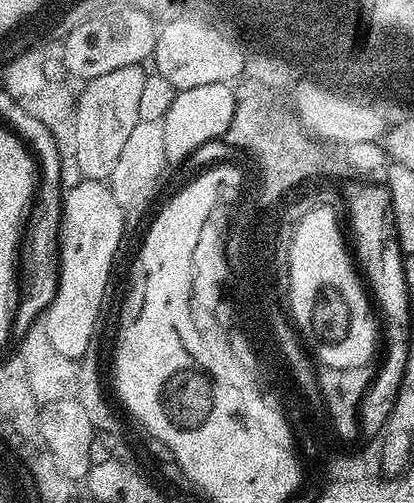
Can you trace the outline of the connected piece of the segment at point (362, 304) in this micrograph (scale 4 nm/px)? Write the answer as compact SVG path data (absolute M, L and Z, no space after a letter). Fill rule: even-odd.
M319 205L316 209L308 208L304 217L294 222L292 245L289 247L288 299L290 301L289 313L293 318L294 328L301 334L306 348L315 357L319 356L318 360L322 364L329 367L361 367L362 364L374 358L377 317L373 312L368 290L353 264L344 230L343 233L339 230L339 217L327 205Z

